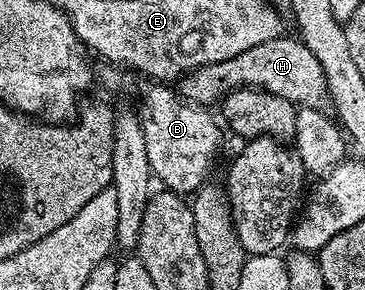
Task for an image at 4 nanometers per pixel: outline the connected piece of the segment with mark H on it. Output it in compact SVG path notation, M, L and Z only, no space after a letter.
M281 37L264 41L247 49L239 56L219 63L208 63L182 76L180 94L183 99L199 105L214 105L226 98L226 95L241 87L253 87L279 94L297 105L318 105L328 95L326 74L320 61L308 49L301 38Z

